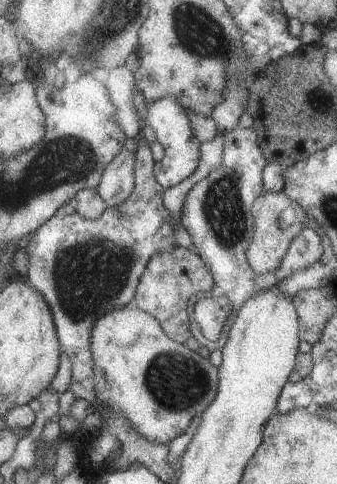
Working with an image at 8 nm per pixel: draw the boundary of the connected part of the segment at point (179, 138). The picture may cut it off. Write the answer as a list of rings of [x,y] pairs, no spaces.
[[[161,97],[146,106],[146,118],[142,124],[152,128],[156,141],[162,145],[165,151],[164,157],[154,162],[153,167],[154,179],[164,190],[188,177],[196,169],[198,159],[200,159],[199,141],[190,129],[187,115],[184,113],[182,105],[178,105],[178,101],[174,97]]]

